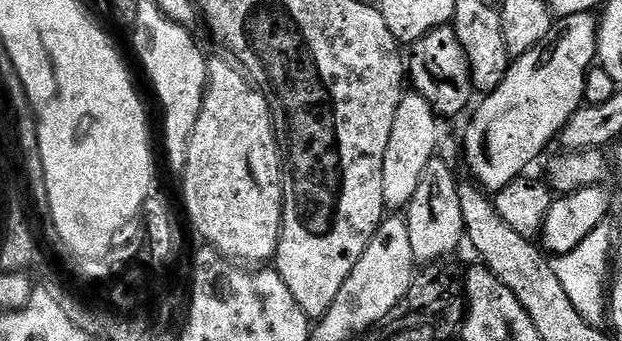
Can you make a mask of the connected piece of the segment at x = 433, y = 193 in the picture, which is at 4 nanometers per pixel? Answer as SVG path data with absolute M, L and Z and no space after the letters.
M433 158L422 172L422 182L408 203L406 221L410 232L410 247L414 249L417 265L433 265L447 261L448 255L466 240L462 202L458 202L460 184L452 168L441 158Z

